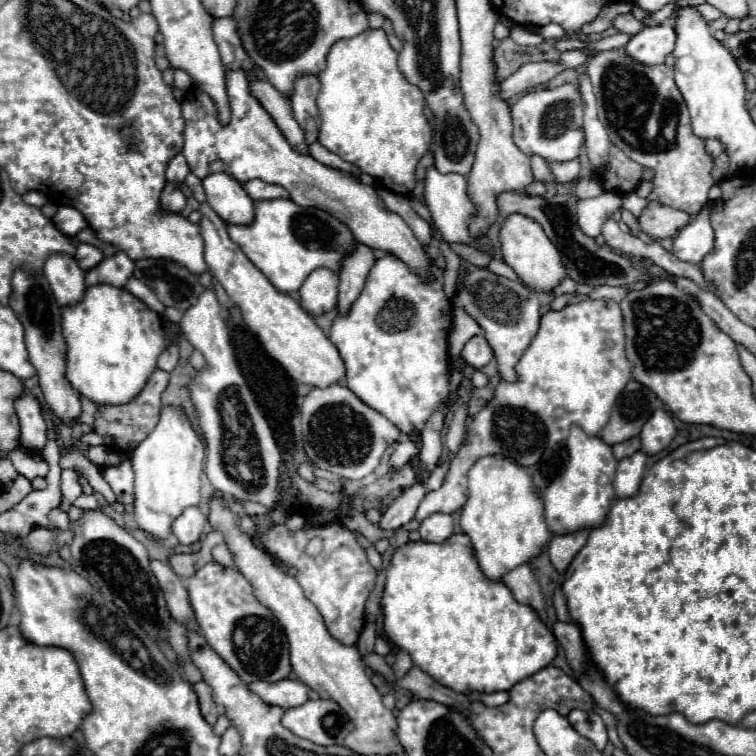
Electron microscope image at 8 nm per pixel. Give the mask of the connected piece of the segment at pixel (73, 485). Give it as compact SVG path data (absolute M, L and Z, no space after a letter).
M73 469L63 471L63 475L61 475L61 493L63 493L63 499L61 499L61 509L63 511L67 511L69 505L83 493L81 485L77 483L77 477L75 477Z

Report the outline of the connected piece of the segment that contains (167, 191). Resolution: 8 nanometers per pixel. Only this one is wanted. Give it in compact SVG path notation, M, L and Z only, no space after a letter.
M167 183L165 185L165 189L161 193L161 199L159 199L159 205L165 213L179 213L185 207L185 195L179 189L177 183Z

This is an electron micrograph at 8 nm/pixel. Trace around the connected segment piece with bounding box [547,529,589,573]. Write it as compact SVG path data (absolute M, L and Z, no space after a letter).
M587 529L569 533L569 535L555 535L549 543L549 559L553 563L553 567L563 573L567 569L567 565L573 561L575 553L585 545L587 541Z

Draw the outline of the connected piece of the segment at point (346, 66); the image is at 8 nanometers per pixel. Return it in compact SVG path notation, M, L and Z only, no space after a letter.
M367 29L361 35L353 39L341 39L337 41L329 55L327 55L327 67L319 75L319 97L317 97L317 109L321 119L319 129L319 143L325 145L329 151L337 153L345 161L357 165L363 173L381 179L387 185L403 187L403 189L391 189L399 195L409 195L415 187L415 167L419 159L429 151L433 129L429 121L425 119L425 97L423 91L411 83L405 81L397 67L397 53L391 49L387 35L383 29Z

